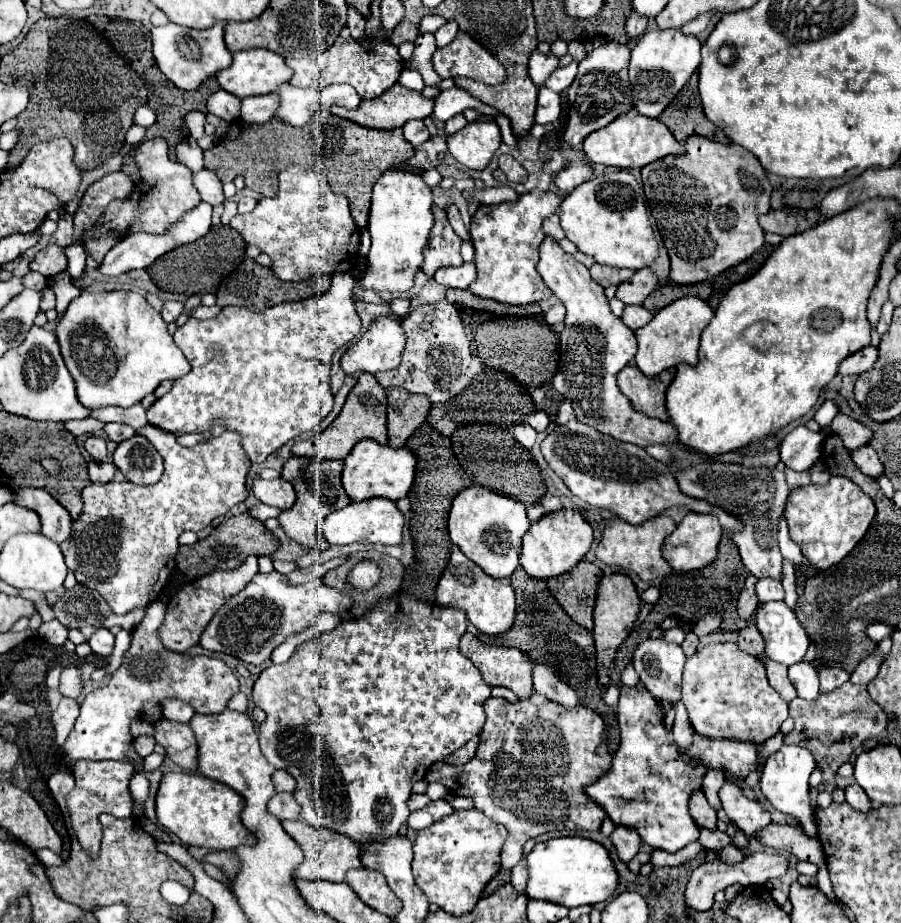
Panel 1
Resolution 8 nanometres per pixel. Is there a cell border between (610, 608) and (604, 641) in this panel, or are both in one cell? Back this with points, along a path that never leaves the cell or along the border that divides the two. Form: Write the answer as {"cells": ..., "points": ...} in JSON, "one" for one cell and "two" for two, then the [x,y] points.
{"cells":"one","points":[[607,625]]}

